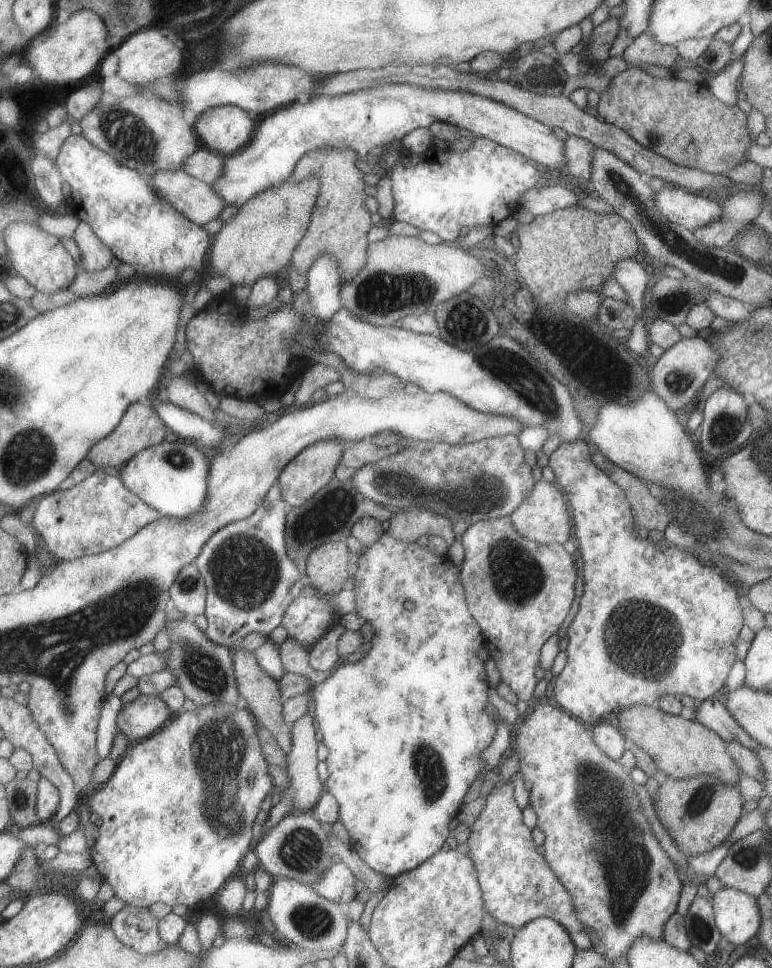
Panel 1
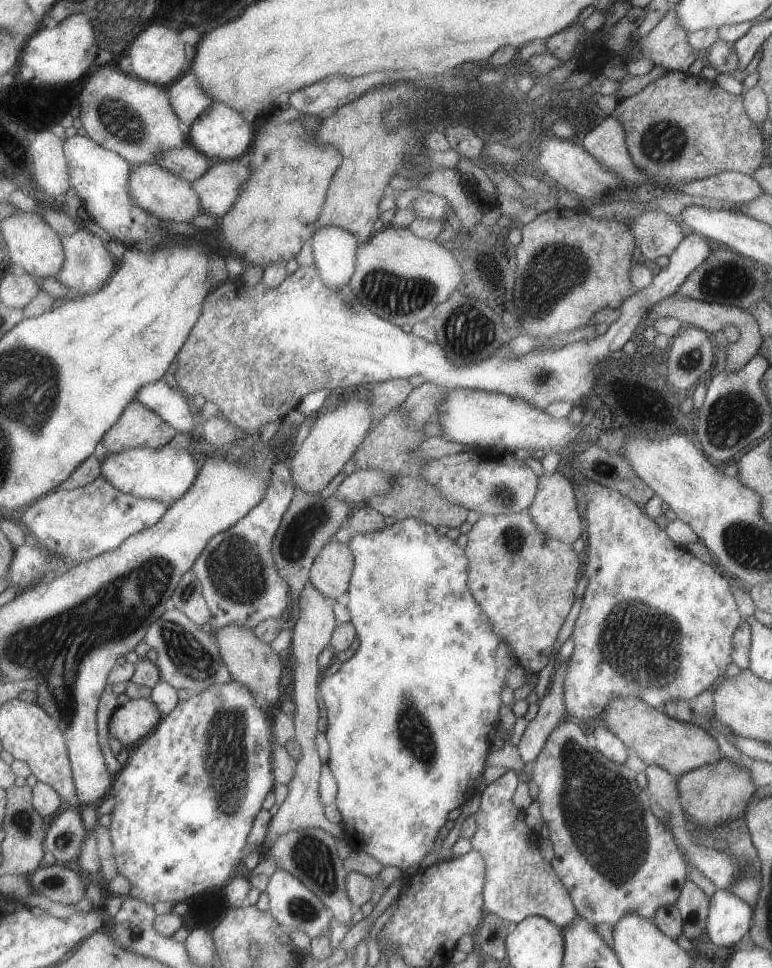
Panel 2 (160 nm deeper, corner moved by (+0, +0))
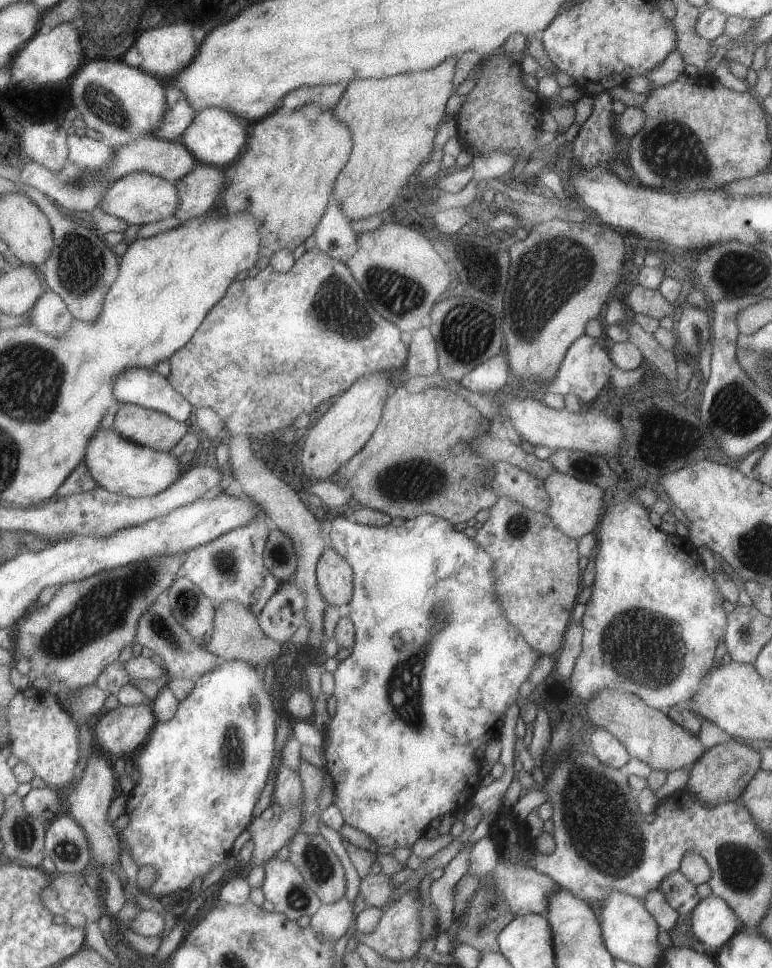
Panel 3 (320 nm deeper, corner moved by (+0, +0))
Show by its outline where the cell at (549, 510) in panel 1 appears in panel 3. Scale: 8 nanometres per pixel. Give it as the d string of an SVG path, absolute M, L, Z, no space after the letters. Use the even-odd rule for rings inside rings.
M555 470L545 478L543 484L548 496L548 508L545 514L561 532L575 540L584 534L593 532L595 524L599 524L597 523L599 516L602 516L605 510L603 507L605 506L603 503L604 489Z

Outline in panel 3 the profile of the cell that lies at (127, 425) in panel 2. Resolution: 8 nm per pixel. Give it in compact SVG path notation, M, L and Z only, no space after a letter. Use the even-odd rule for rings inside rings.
M120 403L114 409L112 427L119 435L132 443L168 453L186 433L188 423L177 422L170 416L133 403Z

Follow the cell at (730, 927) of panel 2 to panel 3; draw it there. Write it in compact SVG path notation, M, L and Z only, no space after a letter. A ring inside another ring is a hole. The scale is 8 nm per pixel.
M713 895L698 900L689 920L691 932L707 949L717 950L739 928L739 922L729 905Z

